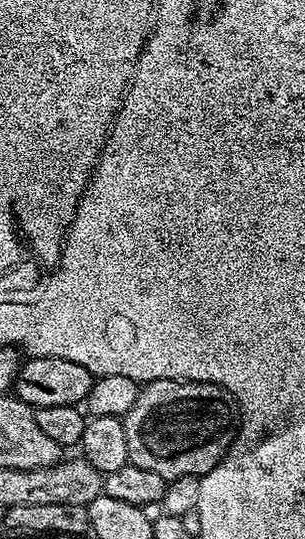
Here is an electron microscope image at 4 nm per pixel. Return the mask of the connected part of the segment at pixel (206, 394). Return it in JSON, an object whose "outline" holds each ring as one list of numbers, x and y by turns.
{"outline":[[149,381,141,388,134,407,123,417,129,462,162,475,165,482,182,475,203,477,226,455,240,427,240,404,220,385,201,381]]}

